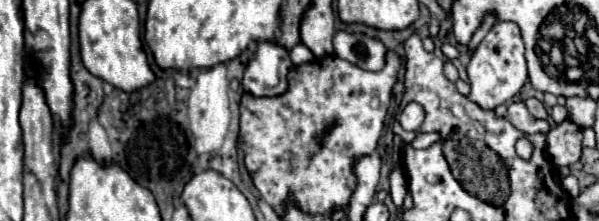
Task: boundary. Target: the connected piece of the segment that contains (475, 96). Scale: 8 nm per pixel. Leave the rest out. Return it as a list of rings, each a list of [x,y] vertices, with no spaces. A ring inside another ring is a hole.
[[[498,21],[492,31],[478,45],[476,53],[468,63],[468,83],[472,87],[470,99],[478,103],[482,109],[496,109],[498,105],[510,101],[520,93],[522,85],[528,81],[526,59],[524,59],[524,43],[520,37],[520,29],[516,23]]]

